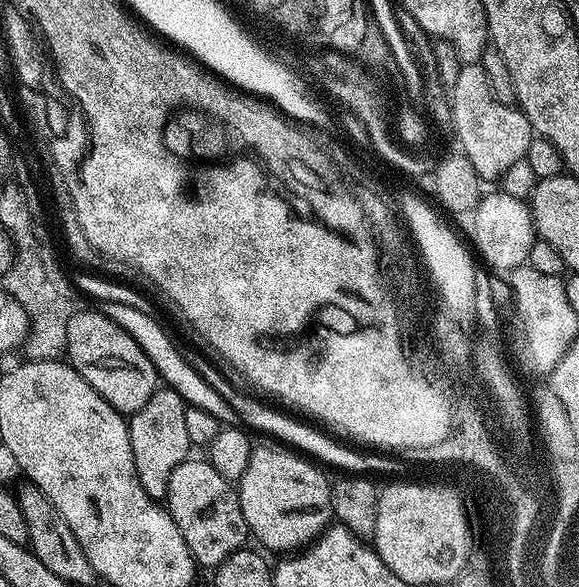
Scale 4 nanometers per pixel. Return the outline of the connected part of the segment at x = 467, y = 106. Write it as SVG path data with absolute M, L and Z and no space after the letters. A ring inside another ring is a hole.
M482 62L465 63L457 77L457 85L449 89L454 138L459 138L458 150L466 155L480 180L502 180L509 165L517 165L527 157L533 138L529 121L518 106L501 105L489 89Z

